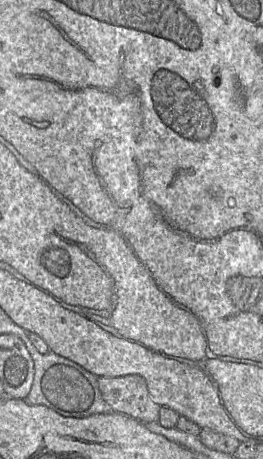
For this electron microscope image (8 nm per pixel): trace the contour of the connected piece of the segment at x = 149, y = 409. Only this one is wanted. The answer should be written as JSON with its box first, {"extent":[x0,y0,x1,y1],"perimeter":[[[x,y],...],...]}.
{"extent":[98,377,161,424],"perimeter":[[[99,377],[98,385],[111,411],[130,416],[144,424],[158,422],[161,406],[151,399],[143,377]]]}

